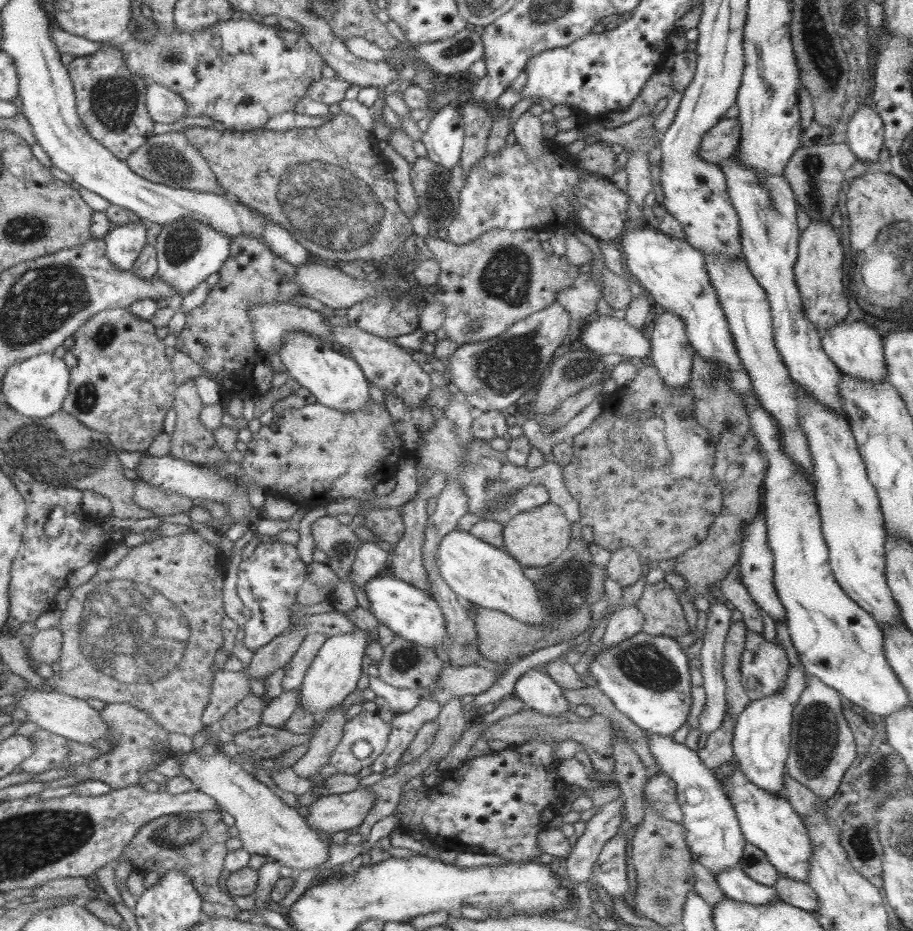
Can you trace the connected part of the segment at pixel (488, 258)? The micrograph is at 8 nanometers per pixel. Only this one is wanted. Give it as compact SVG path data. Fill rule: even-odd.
M493 228L466 244L454 244L447 239L430 235L424 238L440 267L438 282L430 289L430 299L440 301L446 306L446 318L441 328L445 330L446 338L459 346L478 344L502 336L515 322L554 303L557 292L568 288L580 275L579 267L570 264L565 256L542 249L536 231L531 229L509 231Z

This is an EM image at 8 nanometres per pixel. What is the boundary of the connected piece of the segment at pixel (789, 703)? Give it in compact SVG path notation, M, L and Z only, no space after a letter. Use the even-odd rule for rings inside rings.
M791 666L783 689L758 700L750 700L734 725L731 743L737 765L752 784L773 794L784 793L783 777L792 734L792 711L802 691L807 687L807 674L802 666Z

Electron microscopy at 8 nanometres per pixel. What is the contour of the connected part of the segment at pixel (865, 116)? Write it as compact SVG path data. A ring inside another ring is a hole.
M871 103L856 109L846 126L845 143L856 155L857 160L878 162L878 154L884 142L883 121Z

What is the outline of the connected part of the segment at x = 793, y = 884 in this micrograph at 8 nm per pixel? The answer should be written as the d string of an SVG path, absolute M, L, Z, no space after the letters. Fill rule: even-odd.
M778 874L776 885L773 887L778 893L779 900L796 906L806 912L814 913L819 907L818 895L807 883L800 883Z

